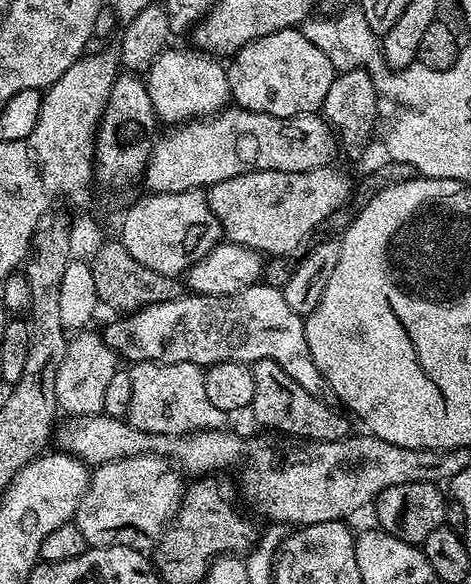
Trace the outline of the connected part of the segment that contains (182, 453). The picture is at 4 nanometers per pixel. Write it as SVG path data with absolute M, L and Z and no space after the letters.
M104 413L94 414L92 418L78 418L74 422L69 421L70 423L64 422L62 421L59 426L59 438L61 434L60 449L65 452L71 451L74 458L81 459L90 468L96 468L108 462L123 460L131 456L139 456L140 454L155 454L159 458L169 459L170 462L180 467L186 475L209 476L217 472L213 470L225 470L228 466L233 466L237 462L237 438L232 434L232 429L229 428L224 430L200 430L194 434L181 434L178 438L172 438L162 434L143 432L139 428L132 426L126 419L106 418Z

